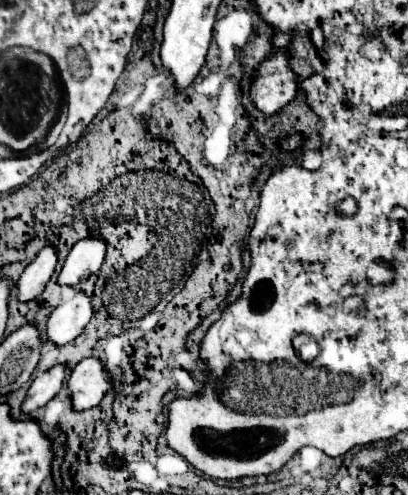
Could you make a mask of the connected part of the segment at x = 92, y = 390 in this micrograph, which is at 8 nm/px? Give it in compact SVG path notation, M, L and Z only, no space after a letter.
M82 360L74 366L68 378L68 398L72 402L72 410L80 412L98 406L110 386L110 374L104 370L100 360Z

